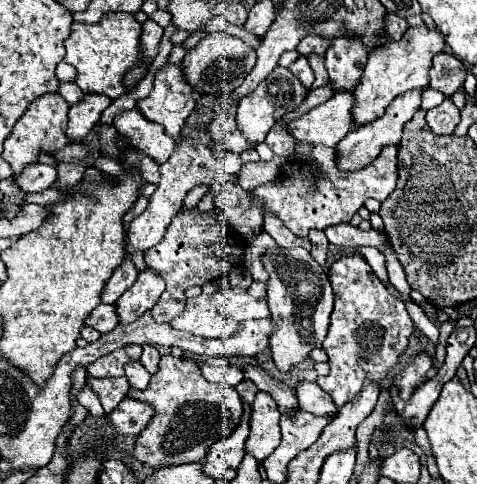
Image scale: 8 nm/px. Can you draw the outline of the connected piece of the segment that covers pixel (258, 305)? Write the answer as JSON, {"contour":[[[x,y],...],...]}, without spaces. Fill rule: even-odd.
{"contour":[[[233,269],[229,273],[229,283],[221,287],[219,293],[213,293],[213,295],[197,295],[197,297],[191,297],[187,299],[185,303],[185,309],[183,313],[179,313],[175,319],[169,321],[169,325],[173,329],[179,329],[179,331],[189,331],[193,335],[199,335],[199,337],[229,337],[233,335],[241,321],[247,321],[247,319],[263,319],[263,317],[269,317],[269,307],[267,307],[267,297],[263,299],[253,299],[249,293],[247,293],[247,287],[251,285],[251,275],[249,271],[245,269]]]}

